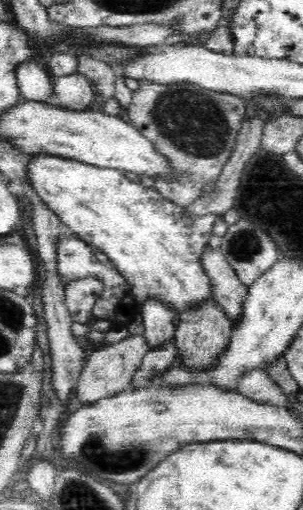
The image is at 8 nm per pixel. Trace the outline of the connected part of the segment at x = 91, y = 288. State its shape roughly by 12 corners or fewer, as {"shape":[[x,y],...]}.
{"shape":[[94,276],[64,286],[64,302],[76,323],[92,320],[104,291]]}

